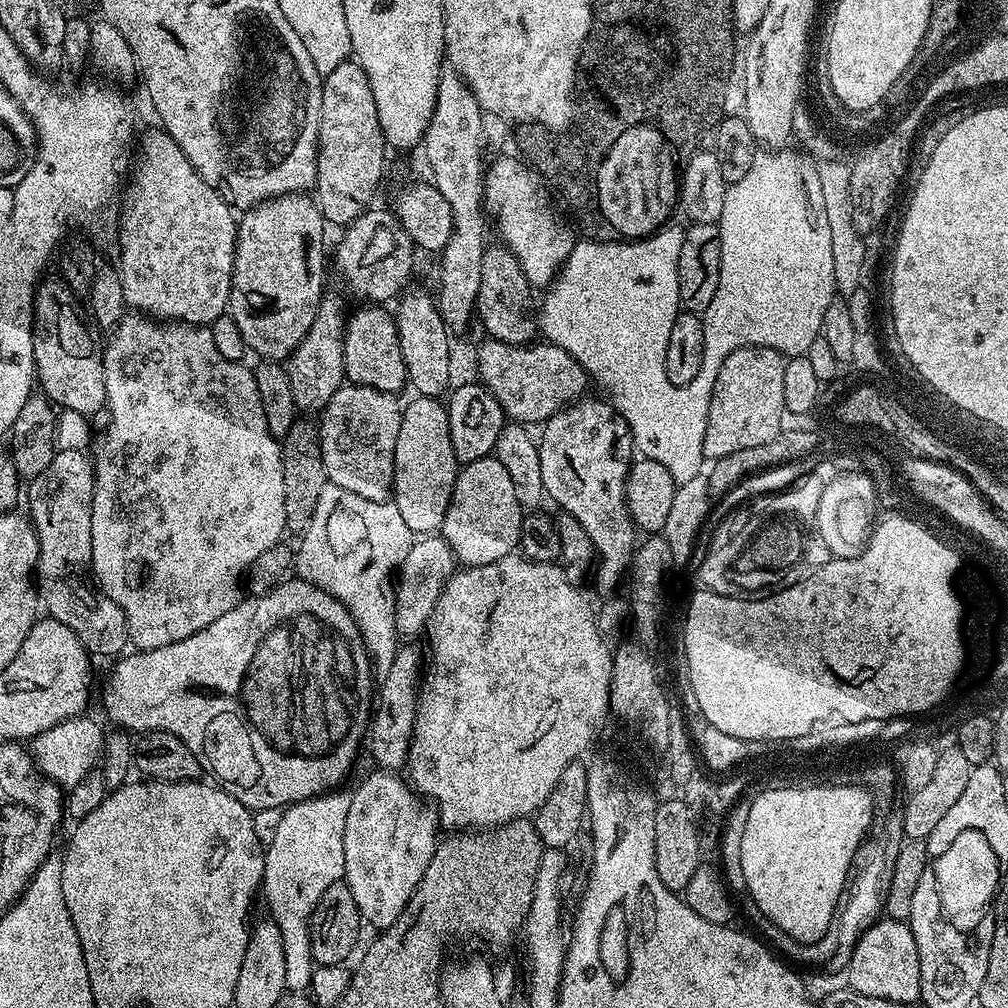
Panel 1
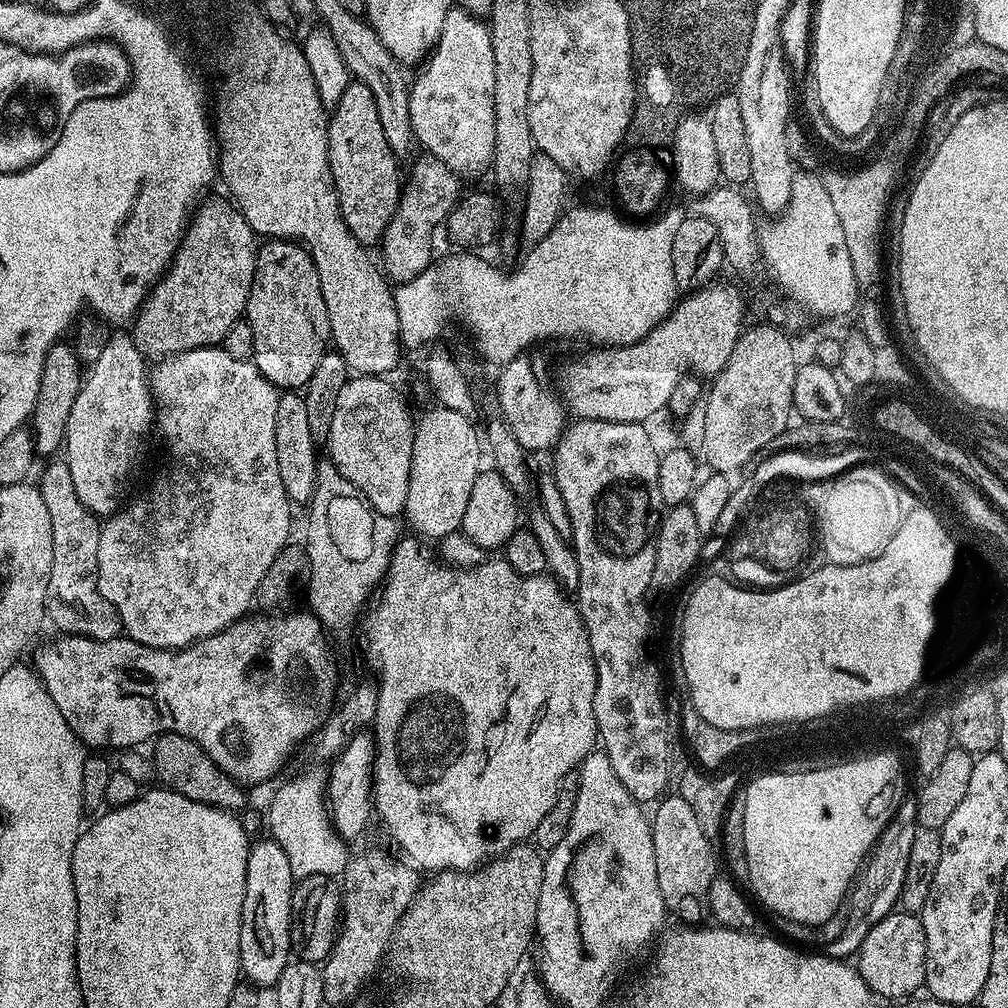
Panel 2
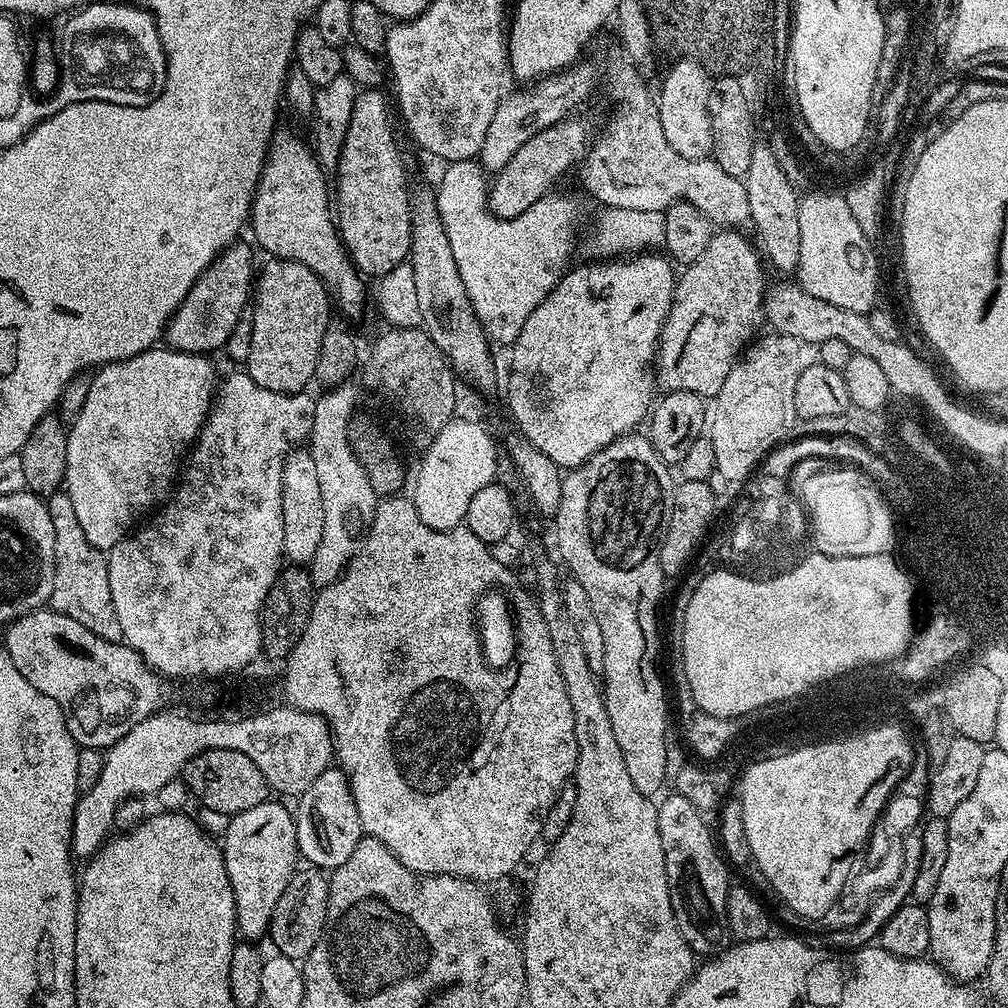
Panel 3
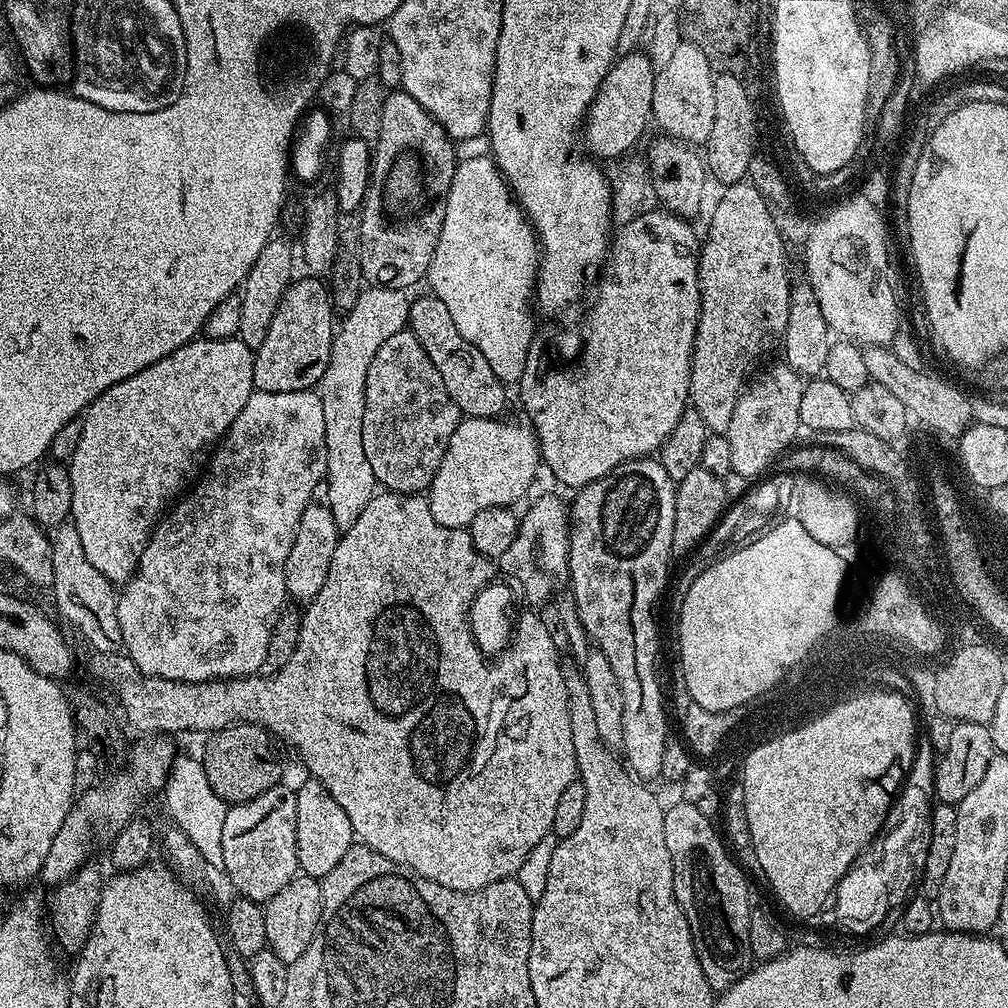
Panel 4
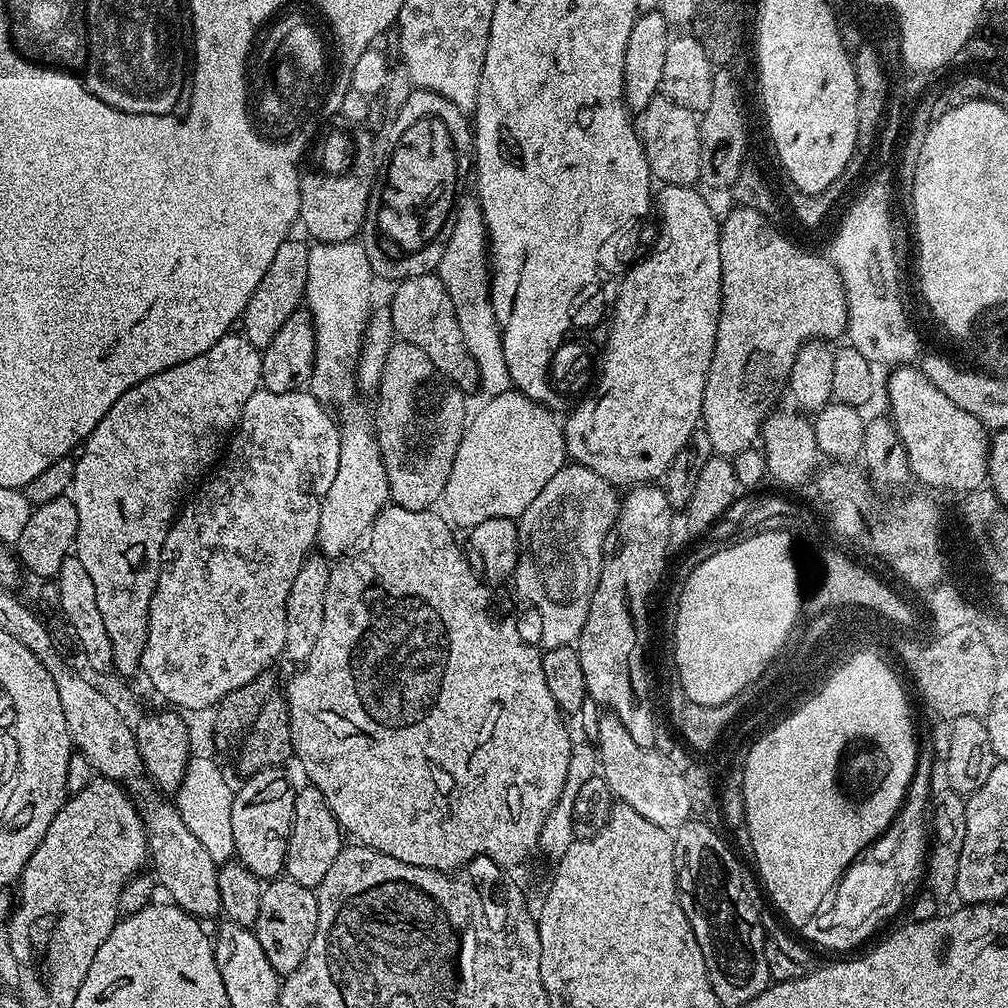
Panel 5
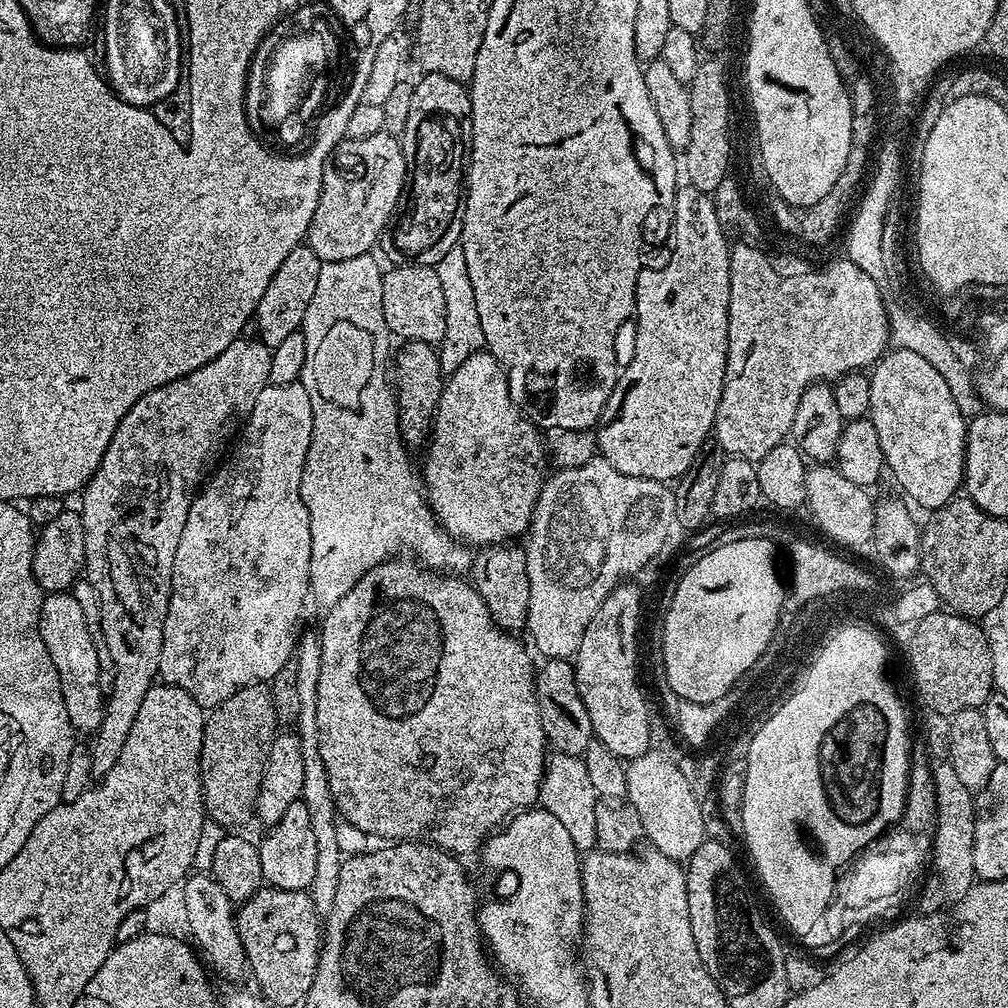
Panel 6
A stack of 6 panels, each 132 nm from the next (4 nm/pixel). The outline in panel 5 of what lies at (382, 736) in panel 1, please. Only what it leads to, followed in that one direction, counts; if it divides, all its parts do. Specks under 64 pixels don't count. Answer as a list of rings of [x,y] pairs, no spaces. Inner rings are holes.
[[[310,783],[296,788],[294,798],[294,818],[288,839],[288,849],[284,859],[284,872],[287,879],[298,882],[298,886],[310,889],[320,887],[322,878],[326,878],[326,870],[330,870],[334,858],[338,858],[342,847],[342,829],[334,818],[322,790],[318,790]]]

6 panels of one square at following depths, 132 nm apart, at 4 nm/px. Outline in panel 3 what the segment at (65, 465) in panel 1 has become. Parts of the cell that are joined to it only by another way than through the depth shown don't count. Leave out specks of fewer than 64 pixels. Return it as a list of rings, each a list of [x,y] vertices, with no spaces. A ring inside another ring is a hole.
[[[61,490],[47,497],[50,510],[50,523],[54,526],[54,590],[50,601],[53,612],[66,614],[66,618],[74,618],[74,622],[82,622],[86,630],[94,630],[98,638],[106,638],[113,642],[123,641],[122,625],[118,622],[118,614],[114,614],[114,602],[110,598],[110,578],[108,577],[108,557],[103,551],[90,546],[78,517],[74,514],[74,506],[70,503],[67,491]]]

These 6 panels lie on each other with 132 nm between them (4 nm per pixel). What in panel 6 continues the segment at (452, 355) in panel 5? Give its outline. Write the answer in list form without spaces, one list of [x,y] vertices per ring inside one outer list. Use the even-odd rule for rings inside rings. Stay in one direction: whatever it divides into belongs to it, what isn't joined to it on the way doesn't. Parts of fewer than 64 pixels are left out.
[[[397,263],[392,269],[387,269],[382,282],[382,314],[386,314],[386,326],[392,331],[393,337],[438,346],[446,334],[446,298],[442,294],[435,267],[431,264]]]

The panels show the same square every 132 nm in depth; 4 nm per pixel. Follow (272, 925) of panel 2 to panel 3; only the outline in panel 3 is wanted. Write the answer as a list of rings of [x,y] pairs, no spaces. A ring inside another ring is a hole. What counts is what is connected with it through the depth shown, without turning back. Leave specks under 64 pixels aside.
[[[269,798],[261,802],[258,806],[253,806],[250,810],[242,810],[242,814],[231,817],[228,822],[228,828],[222,835],[222,851],[224,854],[224,865],[226,866],[226,874],[230,878],[230,886],[234,890],[234,906],[236,907],[236,926],[239,935],[248,942],[260,942],[260,939],[269,935],[272,926],[272,915],[274,914],[274,906],[278,906],[278,898],[282,898],[282,890],[286,890],[286,886],[290,882],[290,878],[298,870],[298,842],[296,841],[296,822],[291,811],[288,812],[280,804],[275,804],[275,799]]]

